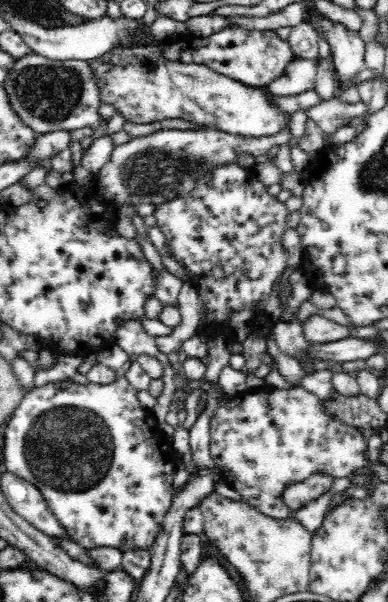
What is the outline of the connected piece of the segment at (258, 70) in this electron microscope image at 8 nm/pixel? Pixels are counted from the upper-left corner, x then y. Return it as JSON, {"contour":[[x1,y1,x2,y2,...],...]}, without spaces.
{"contour":[[237,26,226,28,212,36,197,36,188,48,164,44,161,51,166,60,202,64,218,74,251,87,266,87,272,80,282,76,287,66,296,58,291,44,276,31,247,30]]}

